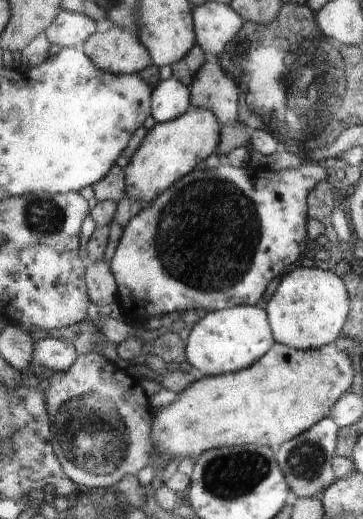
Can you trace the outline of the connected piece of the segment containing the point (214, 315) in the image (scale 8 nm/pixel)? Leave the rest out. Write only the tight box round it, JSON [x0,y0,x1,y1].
[187,305,276,377]

